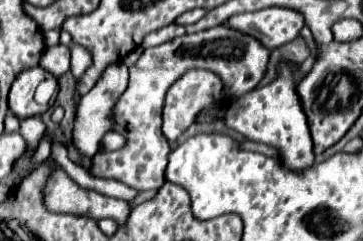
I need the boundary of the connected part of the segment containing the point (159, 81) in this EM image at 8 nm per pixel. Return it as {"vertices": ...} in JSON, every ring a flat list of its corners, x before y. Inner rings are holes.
{"vertices":[[215,26,209,30,201,30,195,34,185,34,179,38,173,38,169,42,163,42,159,46,153,48,145,48,141,58,131,66,131,74,129,74,129,86,127,90,121,94,121,98,117,100,115,108,113,108,113,120,115,120,115,130,123,132,125,136,125,146,121,150,115,152,99,152,91,158,91,168,89,172,97,178,107,178,107,180,119,180,129,188,135,190,159,190,165,182,165,168,167,168,167,156,171,152,167,138,161,132,161,112,163,112,163,102,165,102,165,94,167,90,191,68,205,68,215,72,221,82,223,82,223,90,229,96,229,102,235,102,239,96,247,94,249,90,253,90,257,86,257,82,263,78,265,68,267,68,267,60,269,60,269,50,265,46,261,46,261,42,257,42,255,38,249,38,247,34,241,34,237,30,225,28,225,26]]}

